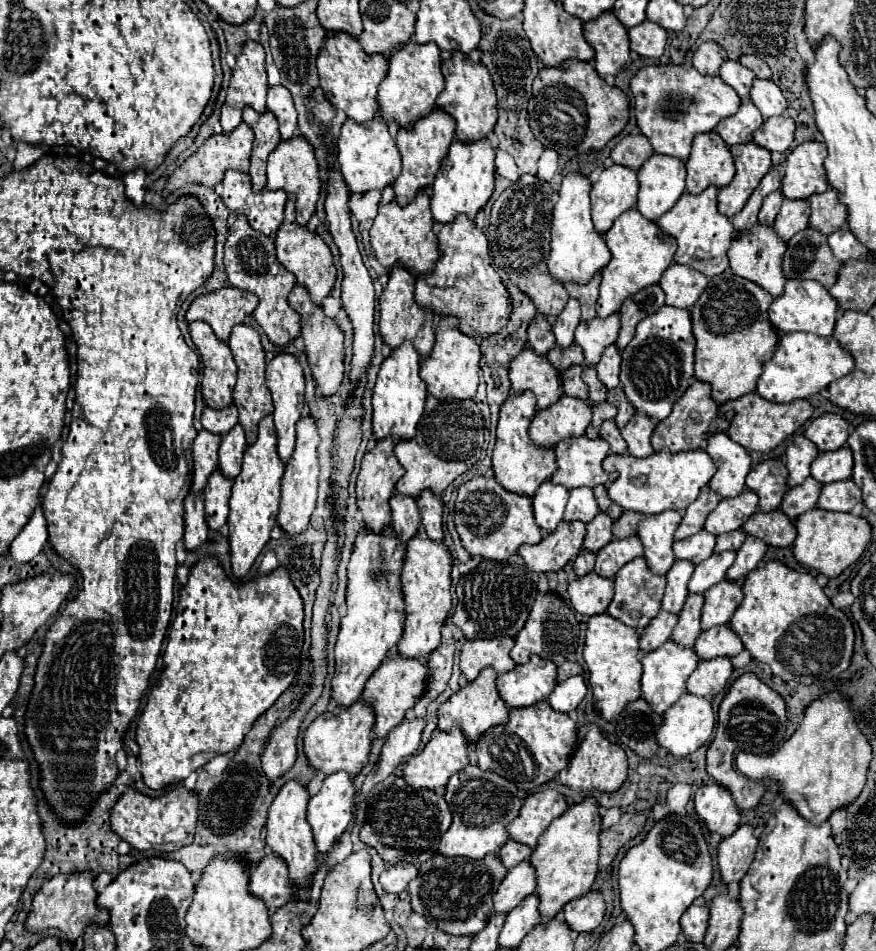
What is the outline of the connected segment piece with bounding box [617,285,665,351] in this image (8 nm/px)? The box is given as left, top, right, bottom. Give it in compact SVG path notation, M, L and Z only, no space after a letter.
M649 285L641 291L637 291L635 295L631 295L619 309L619 317L621 317L621 329L619 329L619 337L617 337L617 347L619 351L625 349L625 345L633 339L635 335L635 327L637 323L655 313L661 305L665 305L665 293L661 291L661 285Z

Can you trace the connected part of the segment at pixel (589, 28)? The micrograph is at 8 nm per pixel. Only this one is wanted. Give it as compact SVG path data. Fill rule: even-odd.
M605 11L597 19L585 23L583 33L595 49L595 69L603 79L617 75L631 65L629 35L613 11Z

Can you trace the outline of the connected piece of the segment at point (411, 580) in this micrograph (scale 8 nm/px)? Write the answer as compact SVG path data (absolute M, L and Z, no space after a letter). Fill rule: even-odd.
M419 527L417 535L409 539L407 543L407 559L401 573L403 583L403 595L407 605L407 619L403 637L397 645L399 653L405 657L429 657L431 651L437 649L441 639L441 627L451 611L451 567L453 559L449 549L443 545L443 541L433 541L427 537L425 529Z

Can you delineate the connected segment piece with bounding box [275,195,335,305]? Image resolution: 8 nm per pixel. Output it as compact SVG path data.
M291 195L287 199L287 207L285 207L285 221L279 227L277 237L275 237L275 247L277 247L277 261L281 261L281 265L285 265L297 277L297 283L301 283L309 289L313 303L321 305L323 297L329 295L329 291L333 289L333 283L335 283L333 255L331 255L327 243L315 231L309 231L305 225L299 225L295 221L295 199Z

